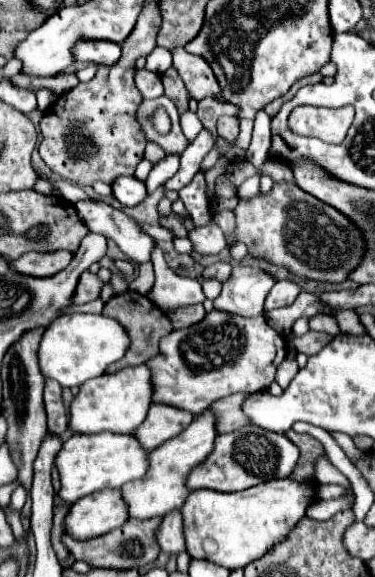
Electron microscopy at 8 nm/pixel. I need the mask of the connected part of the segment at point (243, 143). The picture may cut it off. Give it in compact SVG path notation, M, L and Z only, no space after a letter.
M240 120L240 134L238 134L238 148L246 150L250 146L252 136L252 120Z

